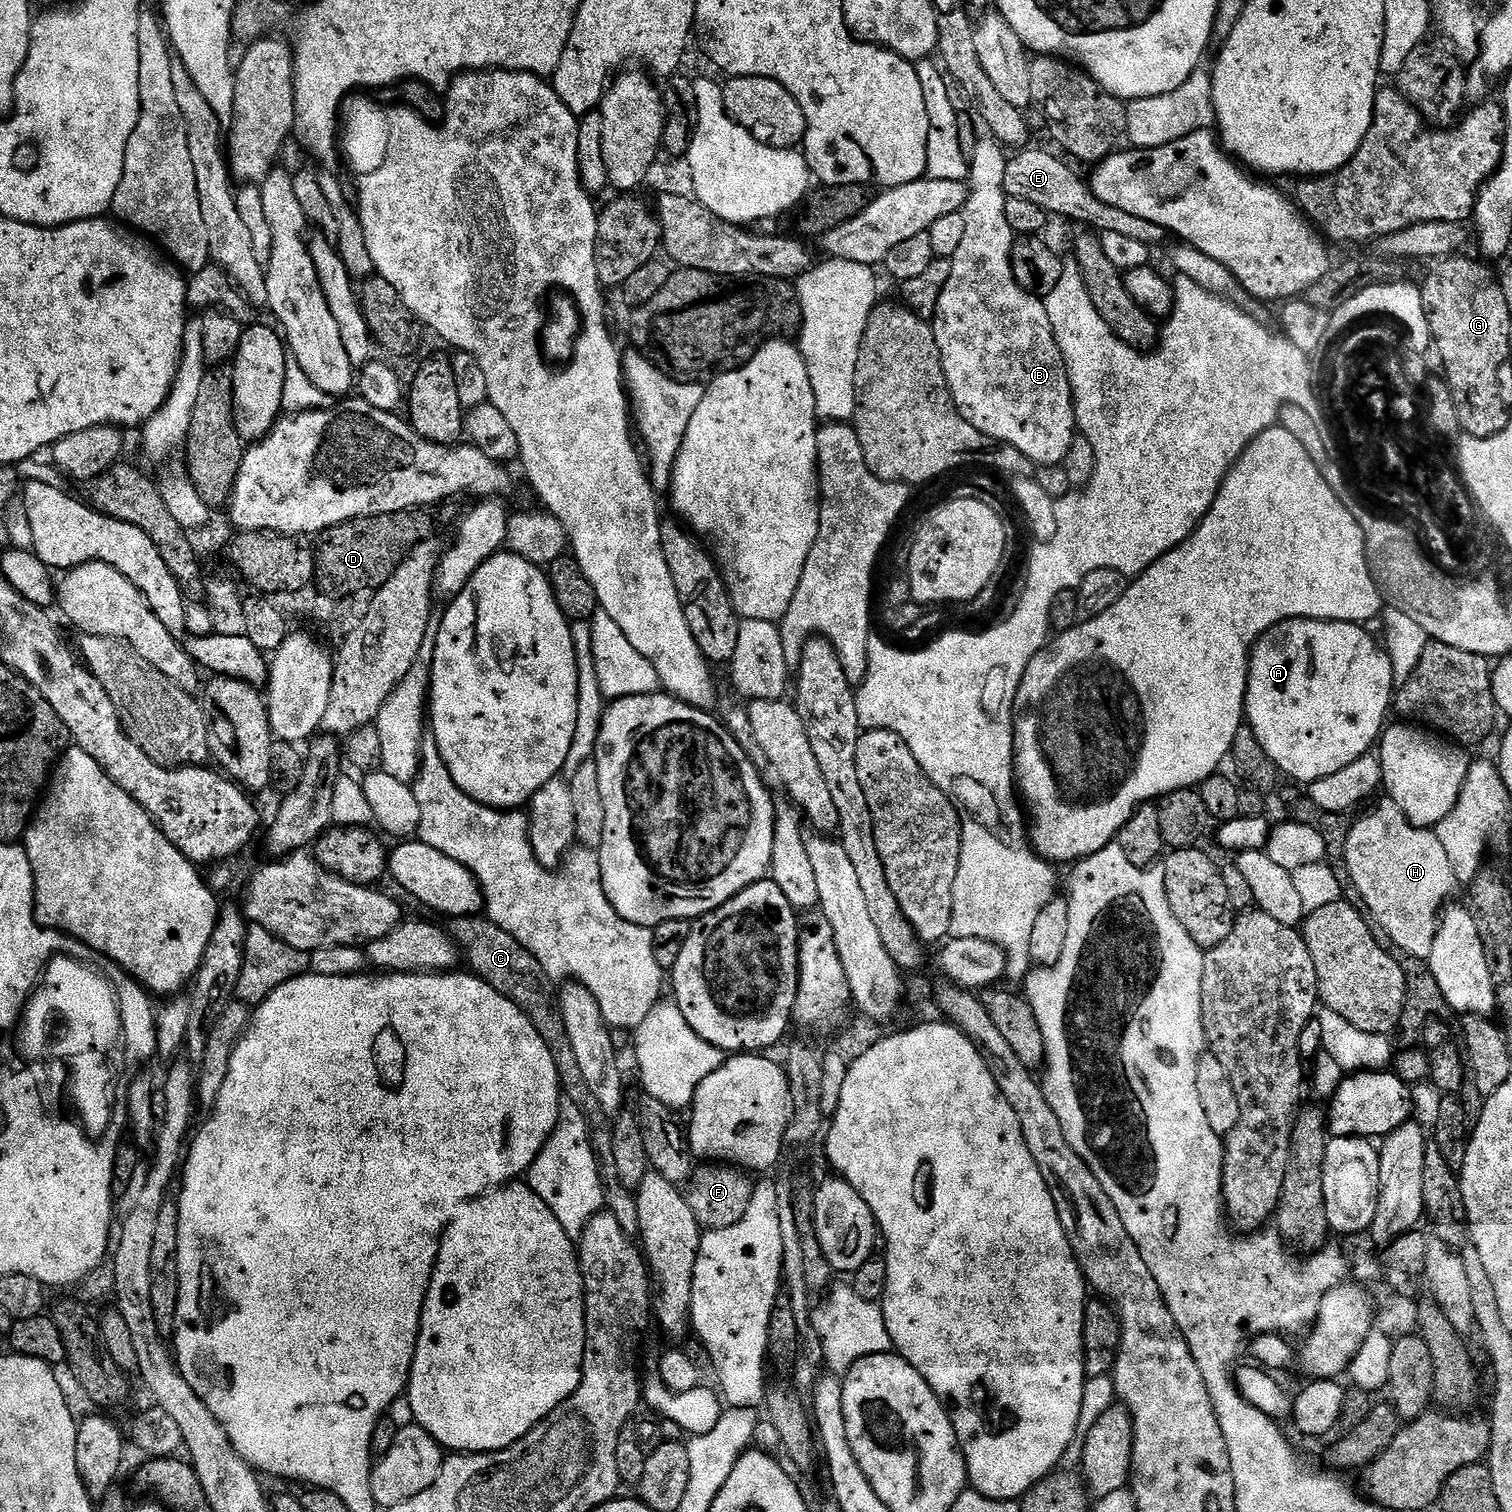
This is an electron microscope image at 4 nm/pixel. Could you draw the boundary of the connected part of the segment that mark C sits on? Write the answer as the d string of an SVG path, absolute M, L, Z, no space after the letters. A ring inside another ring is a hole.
M457 916L453 917L449 924L450 926L447 925L446 931L462 951L465 961L467 962L468 960L471 966L469 966L469 969L475 975L485 980L488 985L494 987L494 990L498 990L500 994L510 998L515 1005L518 1005L522 1010L522 1014L526 1014L526 1018L530 1018L534 1030L538 1030L542 1042L546 1042L546 1046L550 1050L550 1058L554 1058L554 1070L558 1070L561 1093L567 1099L572 1100L574 1106L578 1106L578 1110L582 1110L582 1114L588 1123L588 1128L592 1132L592 1145L596 1151L596 1160L600 1163L600 1181L604 1191L604 1208L611 1212L614 1218L618 1218L618 1224L622 1226L622 1230L626 1230L628 1236L633 1238L639 1237L640 1219L638 1218L636 1192L627 1189L622 1184L621 1179L618 1178L617 1160L614 1158L614 1138L612 1137L613 1121L606 1114L606 1110L602 1110L598 1097L595 1096L594 1090L590 1090L590 1085L587 1084L581 1068L578 1067L578 1058L574 1054L574 1046L570 1043L570 1034L566 1034L566 1022L562 1018L559 993L555 981L552 981L543 970L541 963L516 938L511 937L510 934L506 933L506 930L502 930L500 926L486 916Z

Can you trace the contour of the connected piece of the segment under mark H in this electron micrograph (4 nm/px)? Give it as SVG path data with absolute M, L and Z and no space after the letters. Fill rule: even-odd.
M1381 800L1374 810L1349 827L1344 844L1344 868L1353 882L1353 889L1363 898L1365 909L1374 914L1375 920L1386 930L1389 943L1424 962L1433 950L1443 908L1455 897L1453 895L1459 890L1460 883L1436 832L1429 828L1414 827L1393 800Z

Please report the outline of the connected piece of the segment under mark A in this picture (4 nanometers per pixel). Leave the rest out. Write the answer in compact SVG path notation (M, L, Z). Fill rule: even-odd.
M1284 620L1276 624L1267 634L1257 640L1252 647L1252 659L1248 662L1248 689L1244 699L1244 714L1247 727L1254 730L1258 742L1262 742L1262 750L1275 762L1277 769L1289 776L1289 781L1300 786L1313 784L1318 778L1330 778L1330 774L1338 774L1338 770L1346 770L1358 758L1369 755L1374 745L1379 741L1385 727L1384 719L1388 716L1388 708L1394 704L1394 674L1390 666L1390 658L1382 647L1381 641L1376 640L1367 632L1367 627L1360 624L1350 624L1347 620Z

